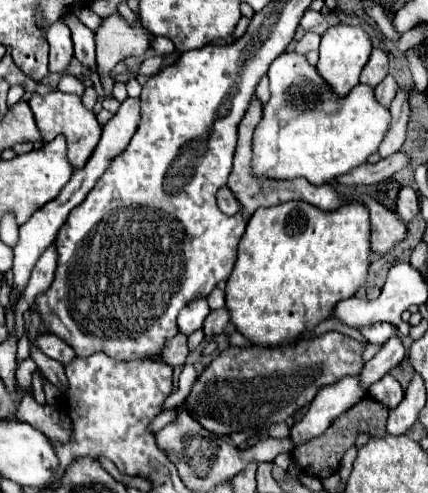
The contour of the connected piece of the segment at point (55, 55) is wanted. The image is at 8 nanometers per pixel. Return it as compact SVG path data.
M64 21L46 25L46 39L50 43L50 71L62 75L74 55L68 25Z

